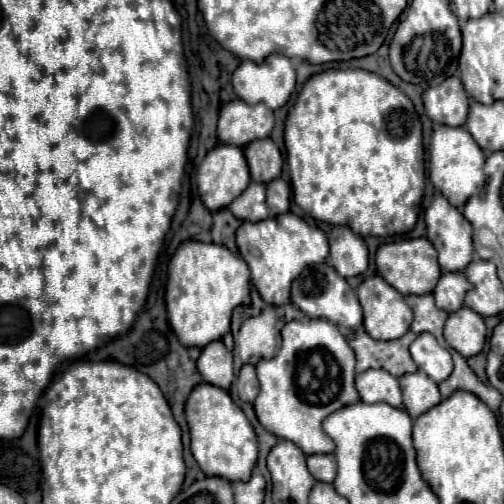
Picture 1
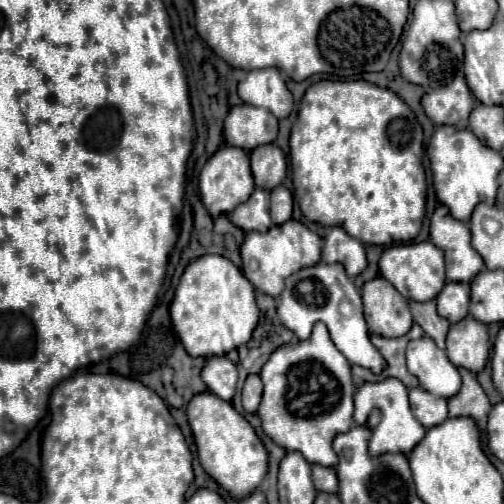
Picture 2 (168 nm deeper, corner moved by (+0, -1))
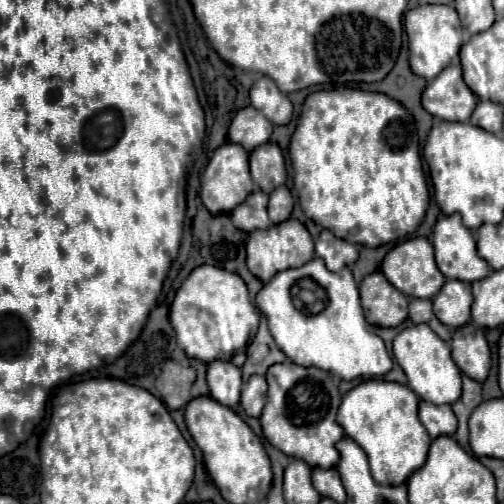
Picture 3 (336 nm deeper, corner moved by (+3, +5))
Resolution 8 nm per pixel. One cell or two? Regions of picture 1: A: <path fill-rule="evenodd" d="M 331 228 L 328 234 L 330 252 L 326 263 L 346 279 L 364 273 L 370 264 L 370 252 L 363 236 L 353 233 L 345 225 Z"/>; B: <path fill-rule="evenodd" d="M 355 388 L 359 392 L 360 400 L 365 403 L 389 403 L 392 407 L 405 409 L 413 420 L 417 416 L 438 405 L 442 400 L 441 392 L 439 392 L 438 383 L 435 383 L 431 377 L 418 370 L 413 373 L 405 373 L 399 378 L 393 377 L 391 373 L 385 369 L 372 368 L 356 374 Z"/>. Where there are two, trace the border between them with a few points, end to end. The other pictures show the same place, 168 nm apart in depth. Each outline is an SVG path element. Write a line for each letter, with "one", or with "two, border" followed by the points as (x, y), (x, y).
A: one
B: two, border (398, 378), (401, 401), (404, 408)

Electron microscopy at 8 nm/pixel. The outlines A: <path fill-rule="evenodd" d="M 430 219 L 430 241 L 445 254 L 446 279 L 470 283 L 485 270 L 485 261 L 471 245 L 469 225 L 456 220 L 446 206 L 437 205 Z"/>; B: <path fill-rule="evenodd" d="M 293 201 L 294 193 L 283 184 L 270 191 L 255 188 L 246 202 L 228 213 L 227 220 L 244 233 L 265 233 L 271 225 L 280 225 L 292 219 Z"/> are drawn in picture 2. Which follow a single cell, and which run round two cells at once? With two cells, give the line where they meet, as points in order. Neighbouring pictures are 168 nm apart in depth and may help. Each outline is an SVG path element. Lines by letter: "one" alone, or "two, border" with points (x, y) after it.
A: one
B: two, border (270, 191), (269, 216), (272, 224)

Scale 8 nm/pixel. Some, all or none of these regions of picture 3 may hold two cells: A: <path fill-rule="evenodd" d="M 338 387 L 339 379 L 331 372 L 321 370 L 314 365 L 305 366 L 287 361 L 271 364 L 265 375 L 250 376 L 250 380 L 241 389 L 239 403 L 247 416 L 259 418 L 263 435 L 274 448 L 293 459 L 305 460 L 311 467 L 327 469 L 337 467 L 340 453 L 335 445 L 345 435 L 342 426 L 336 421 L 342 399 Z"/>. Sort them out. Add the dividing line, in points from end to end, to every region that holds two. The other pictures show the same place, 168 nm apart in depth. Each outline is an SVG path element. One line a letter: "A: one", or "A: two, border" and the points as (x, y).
A: two, border (265, 375), (266, 400), (259, 417)

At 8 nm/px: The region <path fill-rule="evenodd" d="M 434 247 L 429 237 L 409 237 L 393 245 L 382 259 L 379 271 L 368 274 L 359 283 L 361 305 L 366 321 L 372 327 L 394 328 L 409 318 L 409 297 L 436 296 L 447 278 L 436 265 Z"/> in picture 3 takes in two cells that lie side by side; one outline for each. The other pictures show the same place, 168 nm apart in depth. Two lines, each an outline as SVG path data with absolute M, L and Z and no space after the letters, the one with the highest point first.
M409 237L393 245L382 259L379 271L406 297L432 299L447 280L439 271L435 258L434 247L429 237Z
M381 271L359 283L361 305L372 327L394 328L409 318L409 297L399 292Z

